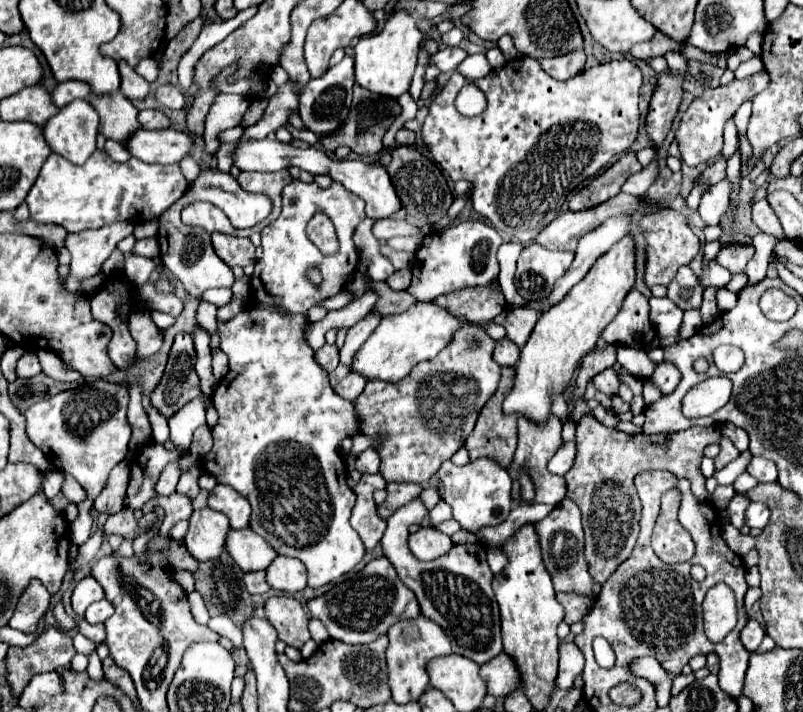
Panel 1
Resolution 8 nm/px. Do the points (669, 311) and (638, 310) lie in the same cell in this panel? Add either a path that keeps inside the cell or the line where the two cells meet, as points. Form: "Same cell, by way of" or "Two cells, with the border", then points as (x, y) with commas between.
Two cells, with the border (649, 299), (649, 318), (650, 321), (655, 325), (655, 330), (657, 331), (657, 334)

